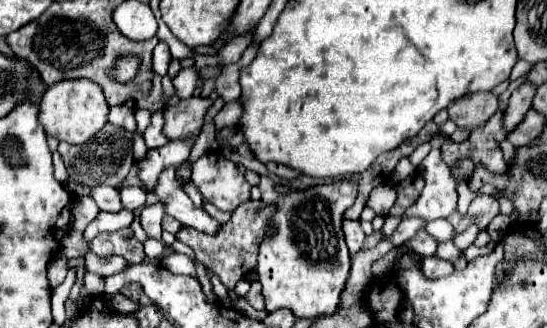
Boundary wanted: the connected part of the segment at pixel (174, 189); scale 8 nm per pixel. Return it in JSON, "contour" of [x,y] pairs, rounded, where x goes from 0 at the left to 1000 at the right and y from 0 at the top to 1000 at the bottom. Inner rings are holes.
{"contour":[[[322,512],[296,518],[296,530],[289,537],[289,555],[282,567],[282,591],[300,622],[300,646],[307,659],[322,665],[325,677],[333,677],[333,689],[358,695],[358,701],[377,707],[377,713],[399,707],[402,677],[395,677],[369,634],[358,634],[351,622],[351,610],[333,579],[333,567],[322,543]]]}

